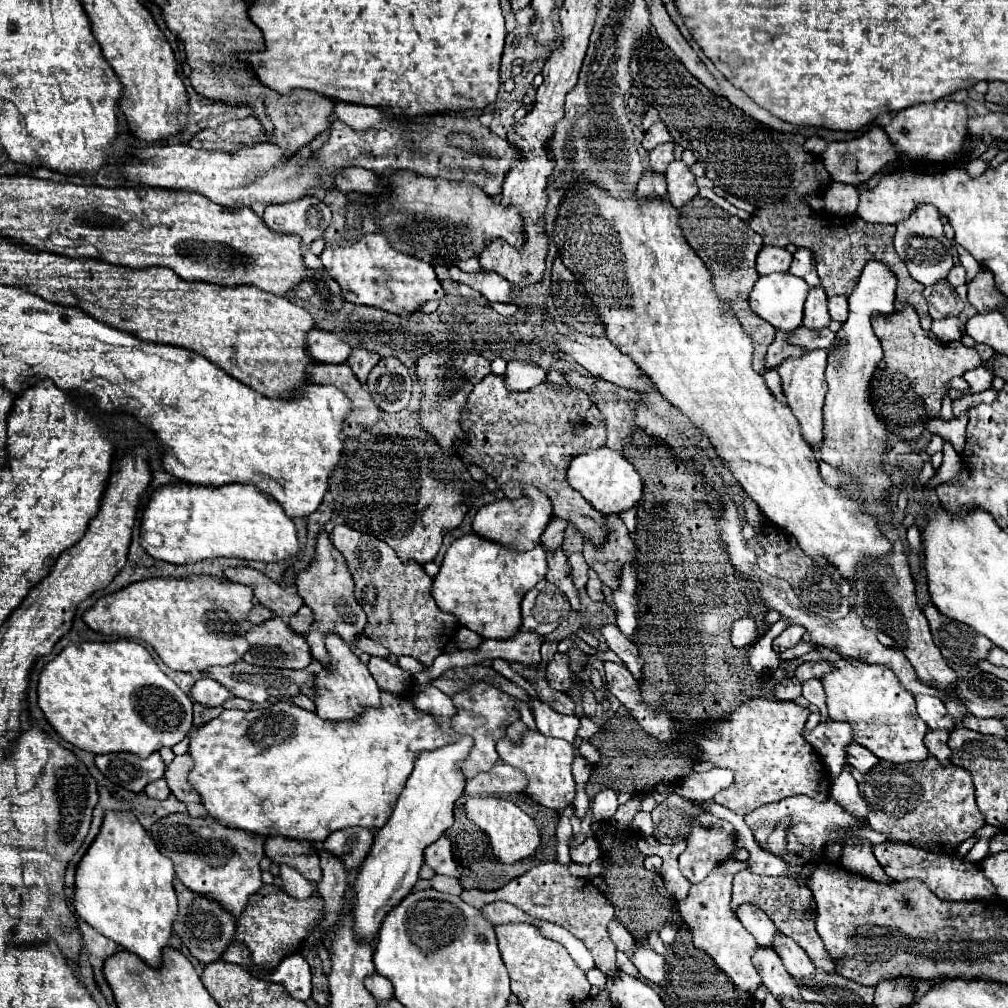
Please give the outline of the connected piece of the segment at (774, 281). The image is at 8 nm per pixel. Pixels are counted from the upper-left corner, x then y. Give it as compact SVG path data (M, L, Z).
M767 274L755 282L749 302L751 310L771 326L791 332L801 326L807 292L807 282L793 274Z

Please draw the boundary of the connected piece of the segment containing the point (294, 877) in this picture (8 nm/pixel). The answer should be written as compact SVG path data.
M281 864L281 880L285 892L293 894L295 898L309 898L313 894L313 884L301 874L297 874L297 870L293 870L291 866Z

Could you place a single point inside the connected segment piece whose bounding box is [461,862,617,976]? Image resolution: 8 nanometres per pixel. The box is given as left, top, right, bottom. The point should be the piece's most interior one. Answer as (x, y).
(549, 892)

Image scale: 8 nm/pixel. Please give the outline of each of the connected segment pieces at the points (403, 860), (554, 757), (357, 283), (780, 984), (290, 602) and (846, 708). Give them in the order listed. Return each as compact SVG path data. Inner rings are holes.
M433 684L415 686L411 692L411 702L417 710L431 714L441 732L451 736L453 742L437 750L421 752L415 758L415 768L407 780L407 786L403 788L387 824L377 832L375 842L365 858L365 866L361 866L361 878L357 878L357 930L361 930L361 934L369 934L369 938L377 936L387 912L411 892L425 862L423 850L453 824L453 806L461 796L461 788L465 786L459 764L465 762L473 748L471 736L457 734L453 730L457 706L439 688Z
M527 728L525 734L521 736L519 742L513 742L507 734L497 742L497 754L499 758L521 770L527 776L527 788L525 792L539 804L543 804L545 808L553 808L553 810L563 810L567 806L571 806L573 798L575 798L575 780L571 774L571 764L573 764L573 746L565 740L559 738L551 738L541 734L539 730L531 730Z
M365 234L351 246L327 246L319 258L327 274L341 286L345 300L353 304L375 306L393 314L409 314L423 302L441 300L445 296L433 266L395 250L383 234Z
M757 950L757 954L753 956L753 964L757 968L757 972L763 978L763 986L773 994L773 996L789 996L795 1000L801 1000L801 992L799 992L799 984L795 982L795 978L785 970L781 958L773 952L773 950Z
M229 568L225 570L225 578L237 584L245 584L253 590L259 604L275 612L279 618L289 620L297 614L297 610L303 606L303 598L297 592L287 592L283 586L267 578L265 574L253 570L253 568Z
M839 660L835 662L835 670L823 678L823 686L831 720L851 724L853 740L869 748L877 758L905 764L929 756L923 744L923 736L929 728L915 712L915 698L899 684L897 676L887 666Z

